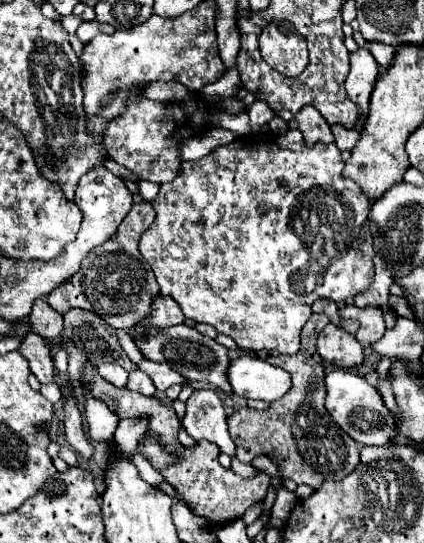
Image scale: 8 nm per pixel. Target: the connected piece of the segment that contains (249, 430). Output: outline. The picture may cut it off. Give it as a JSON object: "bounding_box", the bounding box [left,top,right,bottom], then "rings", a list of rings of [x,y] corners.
{"bounding_box":[228,313,358,489],"rings":[[[314,313],[302,329],[302,347],[294,355],[282,355],[272,351],[260,351],[258,357],[280,365],[282,369],[292,373],[292,389],[278,401],[272,401],[266,411],[256,409],[240,409],[228,415],[230,437],[236,445],[236,457],[250,465],[256,457],[266,455],[278,467],[278,475],[282,479],[292,479],[294,483],[310,485],[318,489],[324,481],[340,481],[346,473],[350,473],[358,463],[358,445],[348,437],[330,417],[324,407],[324,365],[322,357],[316,353],[318,333],[326,327],[328,317],[322,313]]]}

